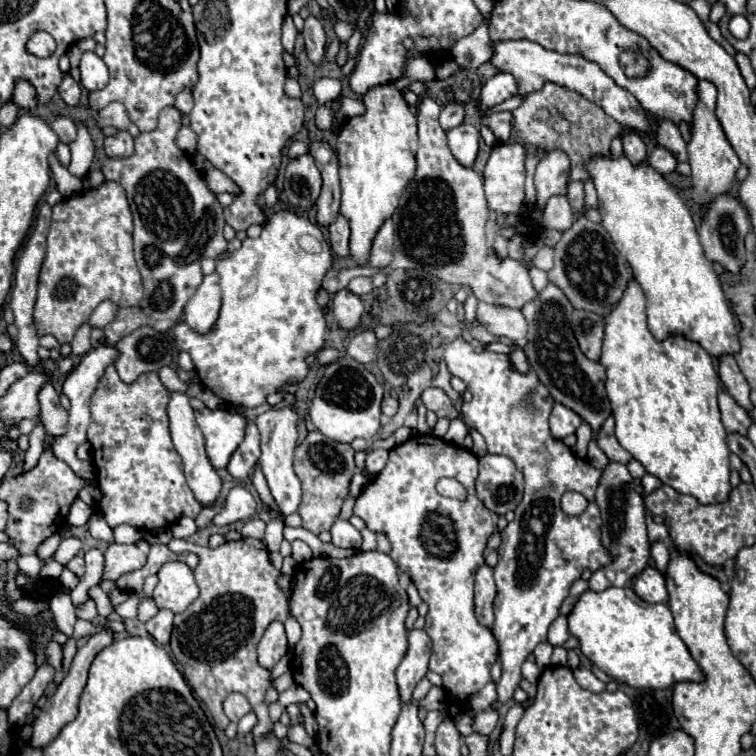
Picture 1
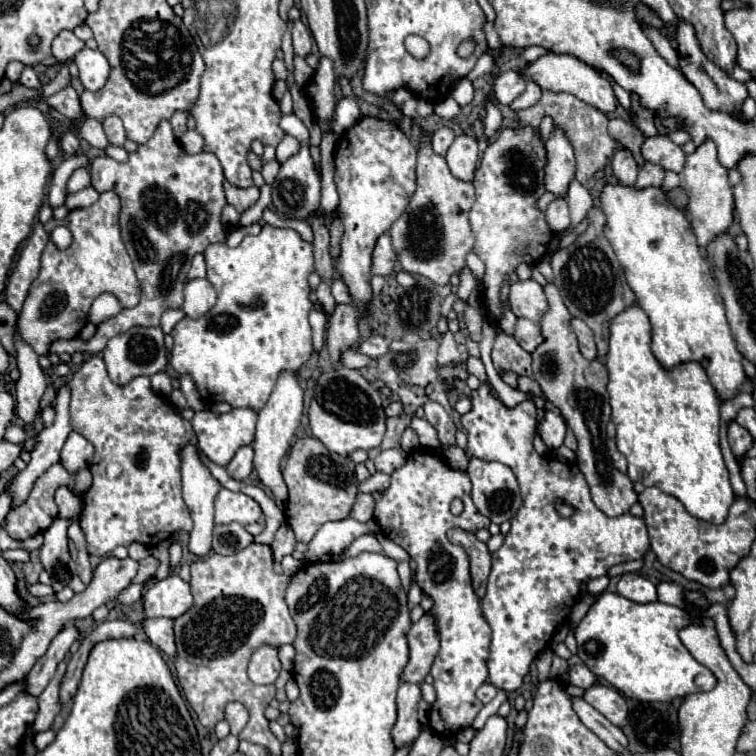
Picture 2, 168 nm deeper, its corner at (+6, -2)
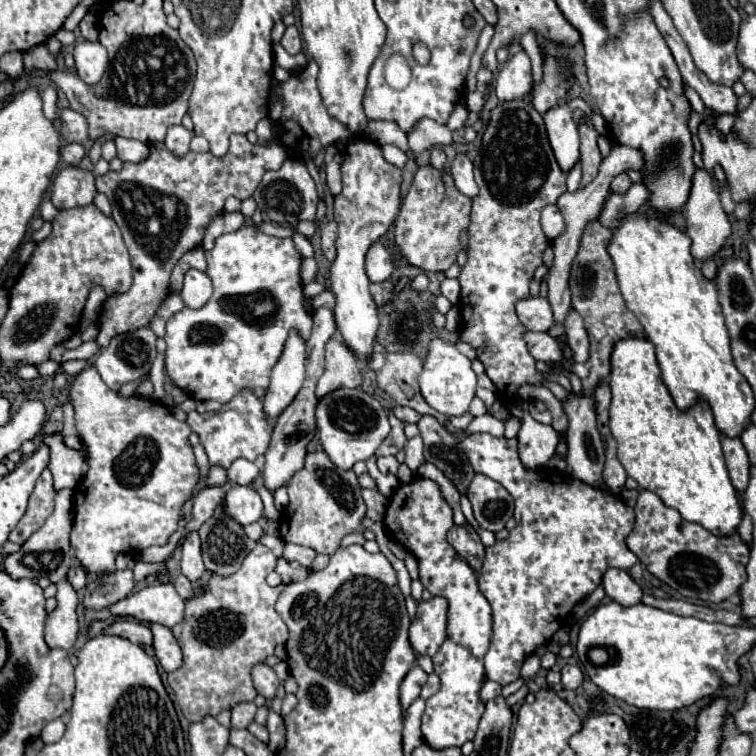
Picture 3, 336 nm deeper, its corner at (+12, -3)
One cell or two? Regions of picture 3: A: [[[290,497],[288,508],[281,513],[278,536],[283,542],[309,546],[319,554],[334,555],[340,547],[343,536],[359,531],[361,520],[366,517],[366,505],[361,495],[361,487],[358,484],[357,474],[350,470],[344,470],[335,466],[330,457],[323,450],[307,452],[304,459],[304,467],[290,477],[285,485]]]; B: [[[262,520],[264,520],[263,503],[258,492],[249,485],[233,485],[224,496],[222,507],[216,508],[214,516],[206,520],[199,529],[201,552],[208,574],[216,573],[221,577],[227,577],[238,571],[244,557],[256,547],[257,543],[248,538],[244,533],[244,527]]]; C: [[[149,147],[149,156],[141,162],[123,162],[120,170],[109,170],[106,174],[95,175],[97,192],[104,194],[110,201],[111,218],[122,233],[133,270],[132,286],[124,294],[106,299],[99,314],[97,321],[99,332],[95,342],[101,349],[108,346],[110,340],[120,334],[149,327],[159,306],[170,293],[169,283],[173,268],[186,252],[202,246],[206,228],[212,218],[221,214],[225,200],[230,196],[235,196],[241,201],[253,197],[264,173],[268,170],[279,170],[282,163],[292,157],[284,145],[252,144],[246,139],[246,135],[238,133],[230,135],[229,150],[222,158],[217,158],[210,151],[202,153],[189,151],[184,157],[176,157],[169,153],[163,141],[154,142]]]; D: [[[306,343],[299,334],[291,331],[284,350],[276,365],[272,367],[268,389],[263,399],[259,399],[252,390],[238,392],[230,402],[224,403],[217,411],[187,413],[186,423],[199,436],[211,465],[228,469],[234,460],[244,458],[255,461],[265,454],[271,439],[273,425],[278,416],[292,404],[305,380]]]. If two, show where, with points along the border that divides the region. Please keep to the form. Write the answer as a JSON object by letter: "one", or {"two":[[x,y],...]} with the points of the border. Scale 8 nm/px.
{"A":"one","B":{"two":[[222,507],[229,517],[232,517],[243,527]]},"C":"one","D":{"two":[[261,399],[264,416],[273,422]]}}

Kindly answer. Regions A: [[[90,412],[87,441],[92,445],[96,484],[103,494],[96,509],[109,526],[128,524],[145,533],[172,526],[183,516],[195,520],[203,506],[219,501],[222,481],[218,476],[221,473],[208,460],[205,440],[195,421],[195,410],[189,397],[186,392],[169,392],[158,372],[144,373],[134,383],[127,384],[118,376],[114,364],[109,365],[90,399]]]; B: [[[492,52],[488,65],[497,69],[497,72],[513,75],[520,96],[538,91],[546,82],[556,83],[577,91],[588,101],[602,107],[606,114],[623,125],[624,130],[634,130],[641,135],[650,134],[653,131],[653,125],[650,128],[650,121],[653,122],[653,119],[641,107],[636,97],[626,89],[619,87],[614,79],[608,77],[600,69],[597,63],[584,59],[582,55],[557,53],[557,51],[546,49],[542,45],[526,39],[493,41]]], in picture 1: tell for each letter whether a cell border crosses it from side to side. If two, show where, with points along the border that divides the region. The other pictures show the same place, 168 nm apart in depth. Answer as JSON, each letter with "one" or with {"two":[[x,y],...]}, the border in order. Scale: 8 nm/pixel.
{"A":{"two":[[170,392],[166,405],[170,437],[180,457],[185,480],[193,496],[202,506]]},"B":"one"}

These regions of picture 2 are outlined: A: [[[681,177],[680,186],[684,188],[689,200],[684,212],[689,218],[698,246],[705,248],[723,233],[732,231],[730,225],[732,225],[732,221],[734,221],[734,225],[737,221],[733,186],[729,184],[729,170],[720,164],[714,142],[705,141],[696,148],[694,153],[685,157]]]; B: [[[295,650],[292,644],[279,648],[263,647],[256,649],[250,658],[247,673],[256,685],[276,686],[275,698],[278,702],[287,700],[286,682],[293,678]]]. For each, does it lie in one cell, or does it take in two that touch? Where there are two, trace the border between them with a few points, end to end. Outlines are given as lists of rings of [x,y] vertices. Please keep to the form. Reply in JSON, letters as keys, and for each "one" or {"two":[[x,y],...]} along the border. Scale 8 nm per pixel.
{"A":"one","B":{"two":[[278,648],[277,658],[280,669],[274,682],[275,685]]}}

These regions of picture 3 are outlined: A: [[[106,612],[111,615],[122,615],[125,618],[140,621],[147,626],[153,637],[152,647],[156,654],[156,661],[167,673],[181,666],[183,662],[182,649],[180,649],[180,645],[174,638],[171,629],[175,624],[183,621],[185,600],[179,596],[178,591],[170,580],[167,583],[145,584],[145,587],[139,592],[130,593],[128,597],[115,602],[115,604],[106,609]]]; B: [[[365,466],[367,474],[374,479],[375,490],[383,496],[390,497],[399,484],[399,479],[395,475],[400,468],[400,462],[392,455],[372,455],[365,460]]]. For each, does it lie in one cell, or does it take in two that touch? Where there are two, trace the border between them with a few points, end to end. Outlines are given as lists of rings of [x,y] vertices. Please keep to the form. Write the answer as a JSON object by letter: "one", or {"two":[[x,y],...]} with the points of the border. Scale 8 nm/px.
{"A":{"two":[[143,623],[145,621],[156,621],[171,628]]},"B":{"two":[[377,457],[376,466],[382,472],[394,475]]}}

